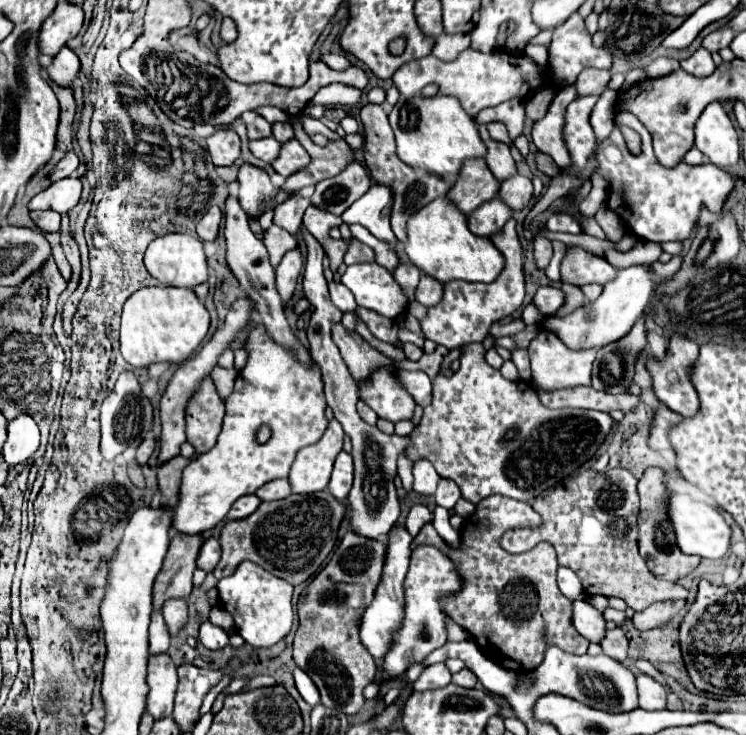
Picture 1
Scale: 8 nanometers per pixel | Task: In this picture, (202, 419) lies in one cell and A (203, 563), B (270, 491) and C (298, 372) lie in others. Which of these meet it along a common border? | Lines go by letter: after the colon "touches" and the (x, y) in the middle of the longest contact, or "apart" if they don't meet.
A: apart
B: apart
C: touches (220, 431)

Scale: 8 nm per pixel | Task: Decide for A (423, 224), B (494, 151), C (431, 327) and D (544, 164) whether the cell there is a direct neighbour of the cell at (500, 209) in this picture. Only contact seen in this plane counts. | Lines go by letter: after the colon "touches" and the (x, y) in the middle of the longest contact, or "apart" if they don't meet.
A: touches (473, 232)
B: apart
C: touches (501, 228)
D: apart

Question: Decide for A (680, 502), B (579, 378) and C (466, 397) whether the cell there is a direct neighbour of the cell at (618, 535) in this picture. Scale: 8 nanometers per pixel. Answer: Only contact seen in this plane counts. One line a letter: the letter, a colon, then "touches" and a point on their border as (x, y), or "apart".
A: apart
B: apart
C: touches (566, 477)

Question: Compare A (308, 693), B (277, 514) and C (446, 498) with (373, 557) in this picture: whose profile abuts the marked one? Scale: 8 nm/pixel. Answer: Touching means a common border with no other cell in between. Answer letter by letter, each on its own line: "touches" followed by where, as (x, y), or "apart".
A: touches (312, 681)
B: touches (315, 574)
C: apart

